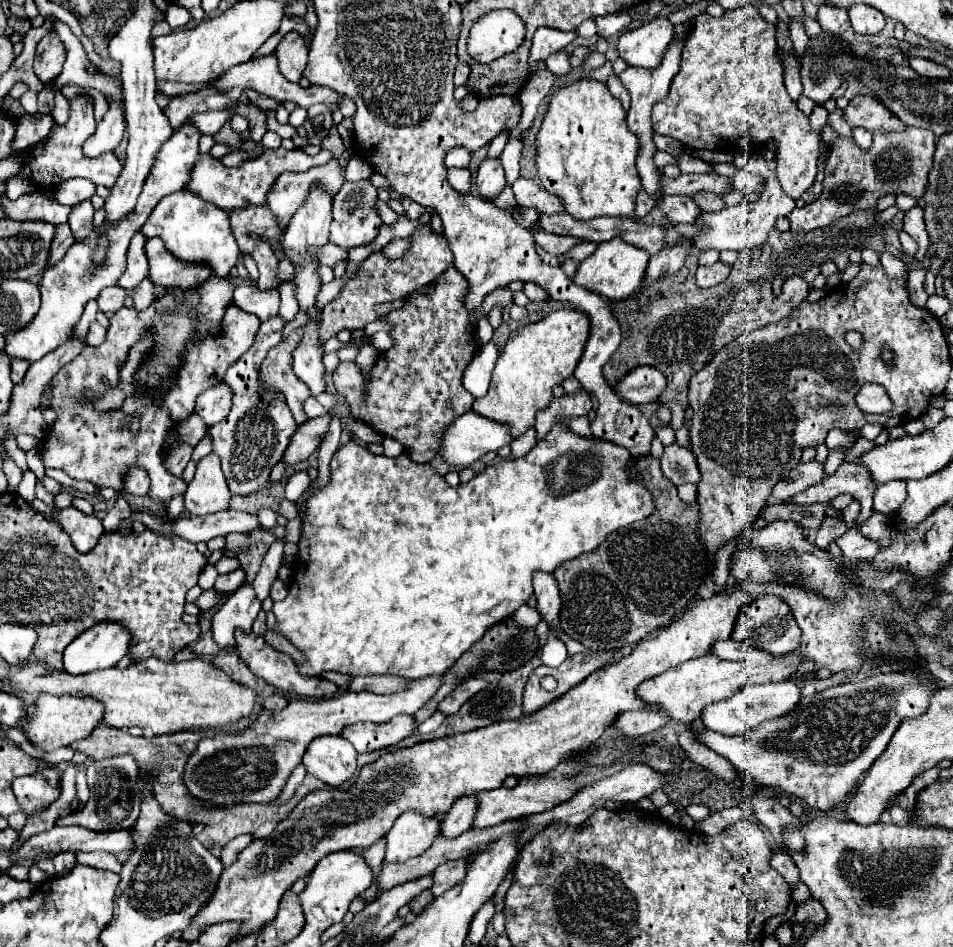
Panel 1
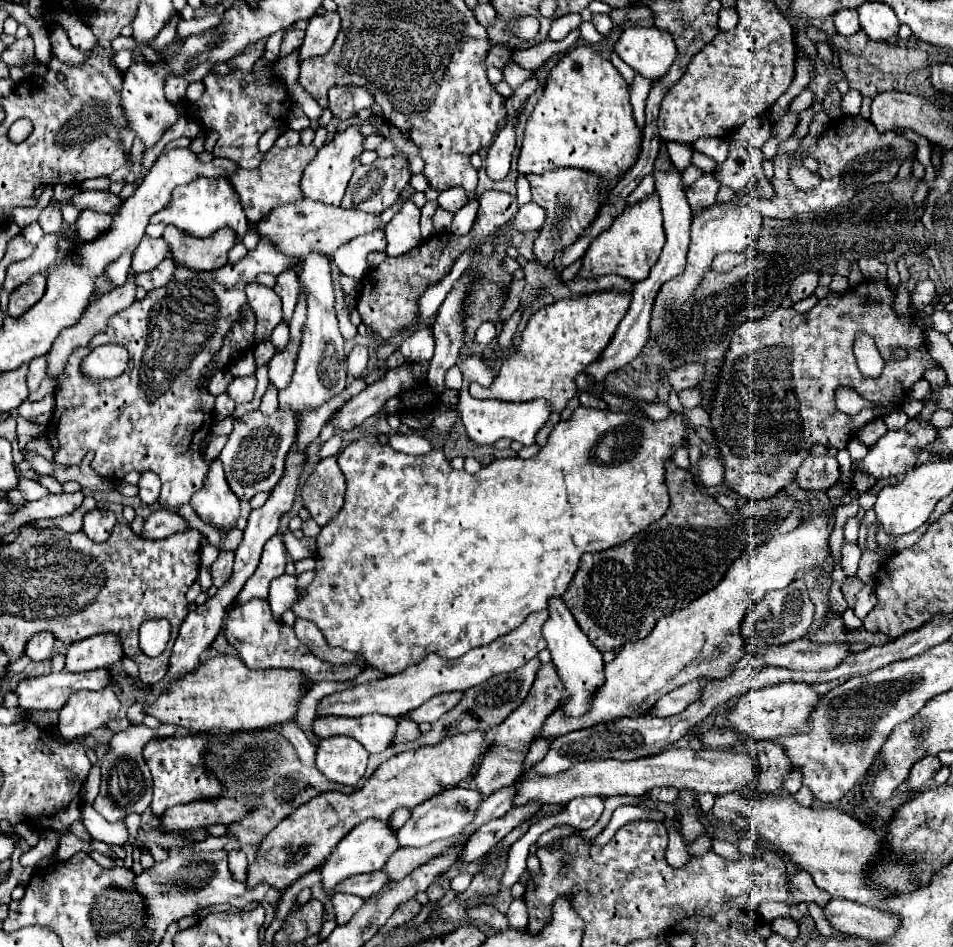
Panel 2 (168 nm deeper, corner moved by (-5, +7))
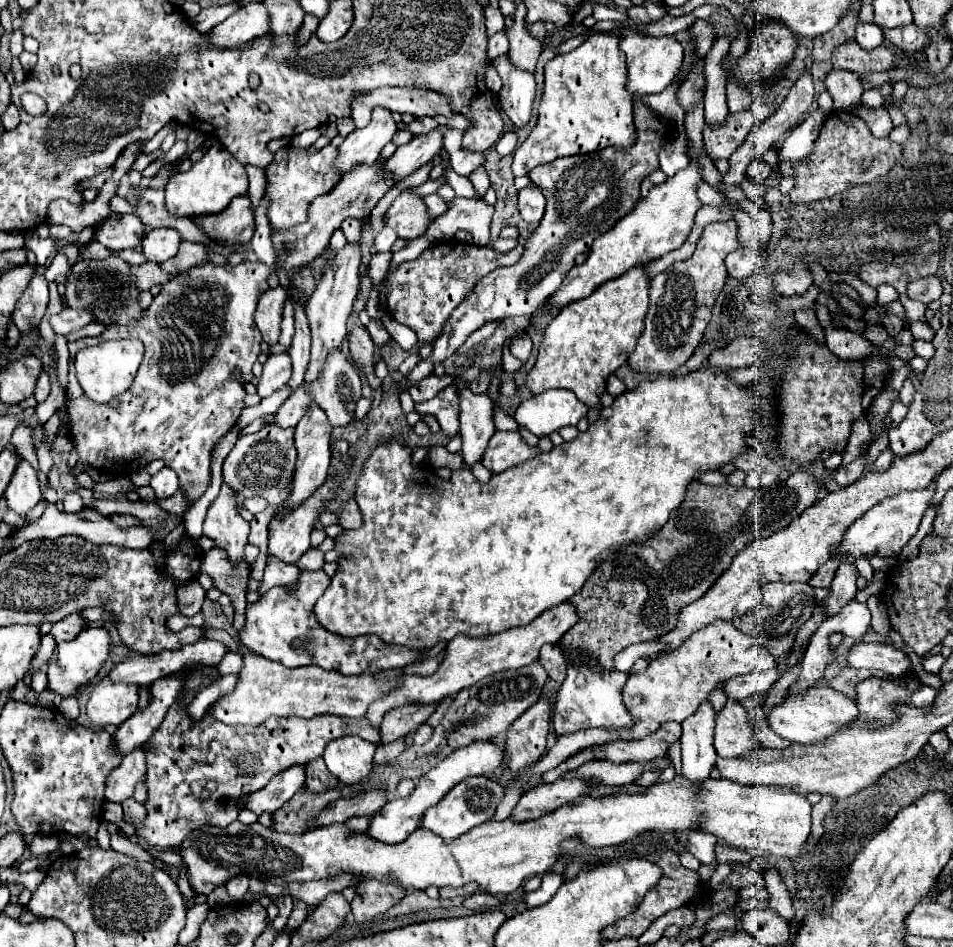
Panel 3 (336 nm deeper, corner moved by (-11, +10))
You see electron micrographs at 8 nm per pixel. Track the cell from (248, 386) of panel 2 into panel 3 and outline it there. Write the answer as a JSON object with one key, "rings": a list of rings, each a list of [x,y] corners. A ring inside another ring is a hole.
{"rings":[[[286,353],[268,357],[266,363],[262,365],[262,375],[256,381],[256,393],[260,397],[272,395],[276,389],[286,385],[286,381],[290,379],[290,373],[292,373],[292,363]]]}

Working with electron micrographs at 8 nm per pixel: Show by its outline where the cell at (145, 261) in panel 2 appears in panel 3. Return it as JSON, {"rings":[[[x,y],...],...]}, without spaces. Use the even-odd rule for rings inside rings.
{"rings":[[[152,229],[142,239],[142,253],[148,261],[164,263],[176,255],[180,241],[182,237],[176,229]]]}

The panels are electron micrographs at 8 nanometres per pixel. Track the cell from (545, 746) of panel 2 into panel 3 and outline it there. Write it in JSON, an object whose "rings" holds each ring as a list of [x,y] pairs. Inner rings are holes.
{"rings":[[[582,649],[576,651],[580,657],[580,663],[576,665],[572,661],[570,651],[564,651],[566,659],[566,679],[558,691],[556,705],[554,705],[554,731],[556,735],[566,735],[574,733],[584,727],[606,727],[606,729],[616,729],[616,727],[630,727],[632,717],[626,713],[626,707],[622,703],[622,693],[620,689],[624,687],[628,675],[620,671],[608,671],[600,667],[598,659],[586,657]]]}

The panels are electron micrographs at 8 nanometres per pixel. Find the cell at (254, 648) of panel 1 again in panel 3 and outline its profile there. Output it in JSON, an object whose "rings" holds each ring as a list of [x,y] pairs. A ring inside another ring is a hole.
{"rings":[[[322,569],[302,571],[298,577],[296,593],[288,593],[284,587],[274,587],[260,595],[258,601],[248,603],[246,625],[238,631],[240,643],[246,645],[252,653],[282,663],[286,667],[318,665],[322,669],[334,669],[344,675],[360,675],[366,671],[406,667],[420,657],[420,653],[408,653],[408,649],[400,649],[400,645],[384,645],[384,641],[380,641],[378,637],[358,637],[348,641],[344,637],[328,633],[314,619],[312,613],[312,607],[328,587],[328,581],[330,577]]]}

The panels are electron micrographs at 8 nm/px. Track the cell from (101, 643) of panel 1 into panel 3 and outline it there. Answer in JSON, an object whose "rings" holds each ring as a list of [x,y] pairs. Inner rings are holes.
{"rings":[[[88,627],[80,631],[80,635],[64,645],[58,645],[56,661],[48,665],[48,689],[60,693],[62,697],[70,697],[80,685],[92,681],[110,655],[110,635],[104,627]]]}

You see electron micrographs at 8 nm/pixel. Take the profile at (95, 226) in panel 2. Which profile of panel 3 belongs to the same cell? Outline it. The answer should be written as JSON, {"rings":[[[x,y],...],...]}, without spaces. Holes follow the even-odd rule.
{"rings":[[[110,215],[96,227],[96,239],[108,249],[134,249],[142,241],[142,223],[136,215]]]}

